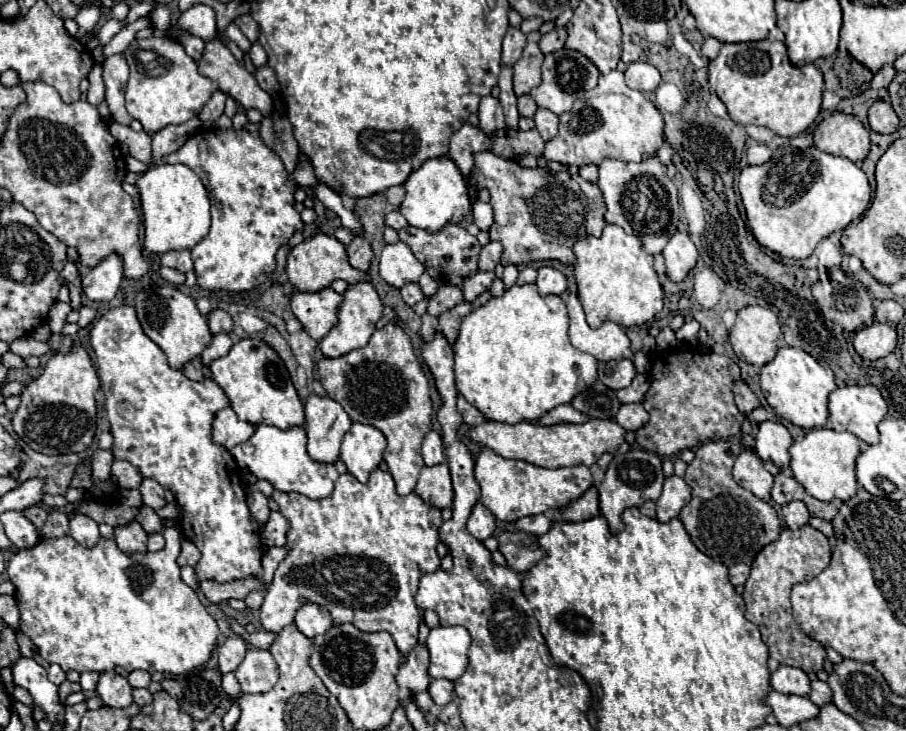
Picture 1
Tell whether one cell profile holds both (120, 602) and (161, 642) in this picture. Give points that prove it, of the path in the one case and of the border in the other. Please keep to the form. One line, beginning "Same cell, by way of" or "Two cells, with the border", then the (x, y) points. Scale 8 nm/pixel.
Same cell, by way of (157, 636)

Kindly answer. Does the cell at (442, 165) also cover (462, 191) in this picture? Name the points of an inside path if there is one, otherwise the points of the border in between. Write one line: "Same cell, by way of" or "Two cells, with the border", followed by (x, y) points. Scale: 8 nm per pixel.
Same cell, by way of (451, 189)

